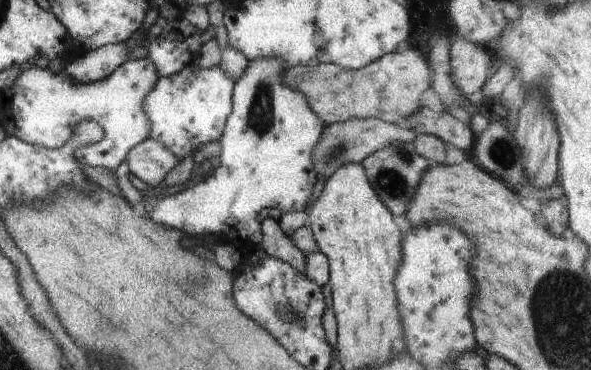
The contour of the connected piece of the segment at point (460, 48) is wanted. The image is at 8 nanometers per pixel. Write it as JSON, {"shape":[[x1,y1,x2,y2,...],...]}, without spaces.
{"shape":[[465,39,453,42,450,46,451,82,463,96,471,96,481,90,487,82,492,56,484,46]]}

